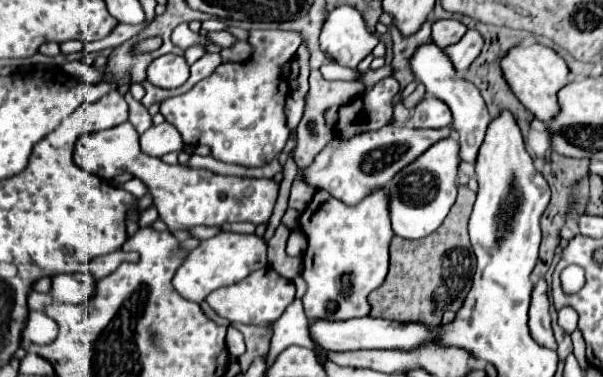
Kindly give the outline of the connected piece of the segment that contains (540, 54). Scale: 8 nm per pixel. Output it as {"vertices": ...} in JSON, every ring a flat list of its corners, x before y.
{"vertices":[[529,44,529,46,517,46,507,52,507,56,501,60,501,68,505,74,505,80,513,94,519,98,519,102,541,122,551,122,555,118,555,112,559,112,559,100,557,92,569,82,569,66,567,62,551,48,541,44]]}

